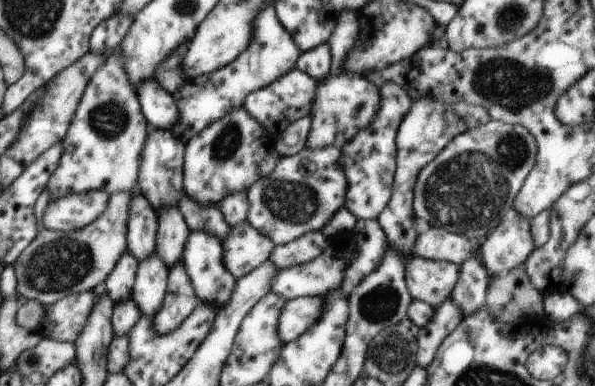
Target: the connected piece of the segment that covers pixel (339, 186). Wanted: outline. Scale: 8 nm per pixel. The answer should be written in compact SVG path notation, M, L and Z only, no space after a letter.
M327 145L320 149L304 148L292 157L280 157L272 173L267 177L261 177L246 190L247 201L249 201L246 222L261 235L269 237L269 241L273 241L275 245L290 243L311 231L321 232L327 221L331 221L335 211L345 206L347 181L339 165L339 159L341 159L341 150L335 145Z

